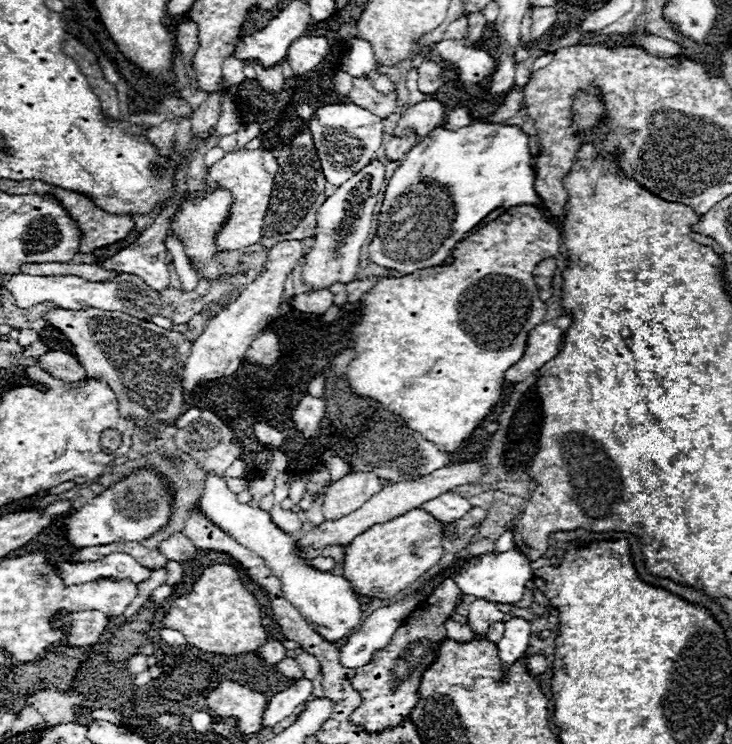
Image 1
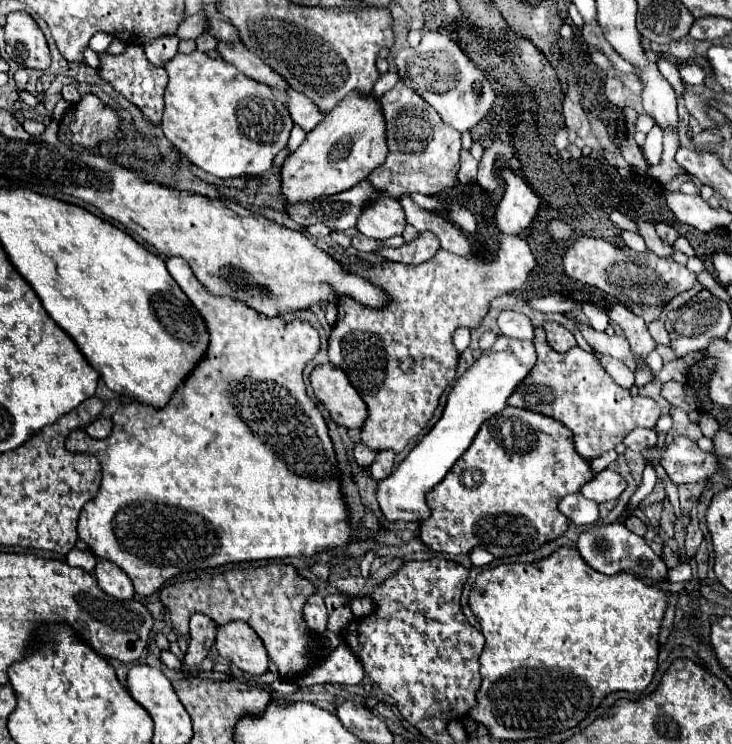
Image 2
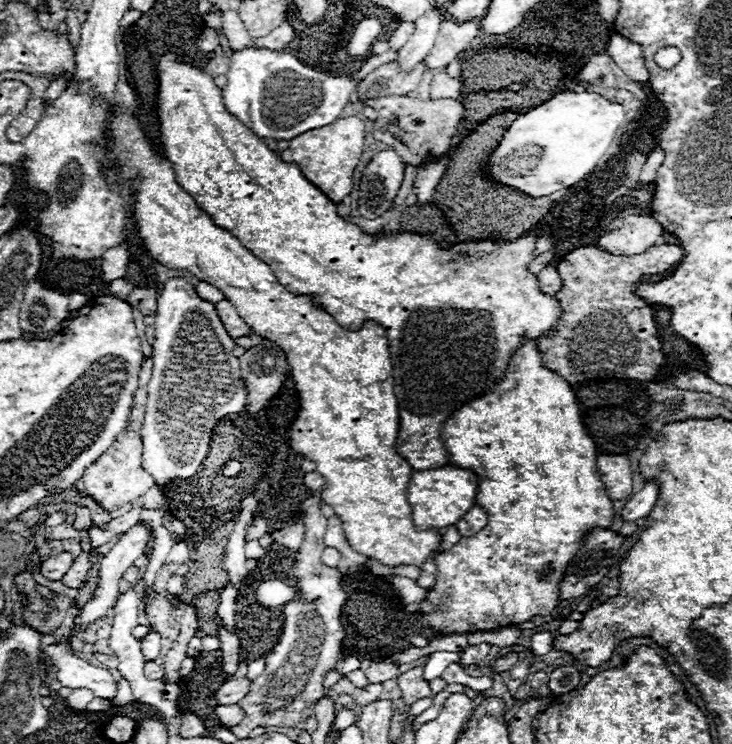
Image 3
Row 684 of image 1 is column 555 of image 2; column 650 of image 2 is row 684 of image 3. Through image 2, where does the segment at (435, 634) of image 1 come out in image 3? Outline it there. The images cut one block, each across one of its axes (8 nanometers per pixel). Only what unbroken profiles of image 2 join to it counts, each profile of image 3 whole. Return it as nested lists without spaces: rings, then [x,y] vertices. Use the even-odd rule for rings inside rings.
[[[414,668],[406,674],[398,676],[398,686],[402,690],[402,700],[406,704],[414,704],[416,700],[424,698],[424,696],[432,696],[430,686],[422,680],[422,668]]]

